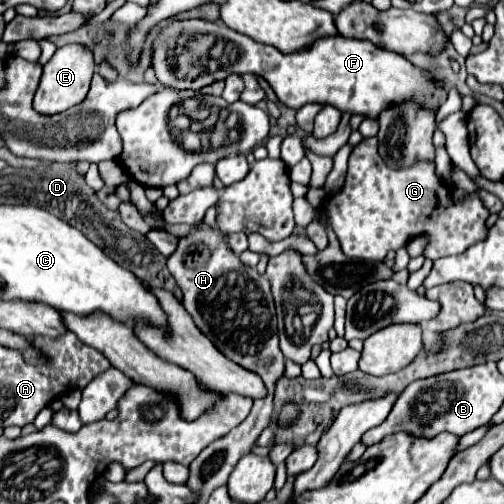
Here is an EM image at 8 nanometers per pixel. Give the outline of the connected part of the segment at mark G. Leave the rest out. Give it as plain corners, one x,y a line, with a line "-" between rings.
364,138
352,150
350,160
348,160
348,174
346,174
344,188
334,196
326,196
322,208
328,212
328,224
336,232
346,256
360,258
360,260
384,260
388,250
398,250
408,240
420,234
430,236
430,242
424,252
426,258
438,260
442,256
462,254
466,248
486,238
484,222
490,216
490,212
484,208
484,204
480,202
476,194
470,194
464,202
458,202
458,204
452,202
450,188
444,186
434,174
434,162
418,162
404,170
390,170
378,154
376,138

